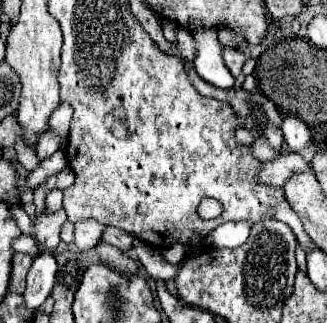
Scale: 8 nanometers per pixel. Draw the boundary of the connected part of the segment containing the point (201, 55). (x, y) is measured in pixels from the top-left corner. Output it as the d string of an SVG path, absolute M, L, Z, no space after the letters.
M200 29L192 35L196 39L194 69L198 71L198 75L214 87L232 89L234 77L230 75L230 71L222 59L222 47L218 43L216 29Z

